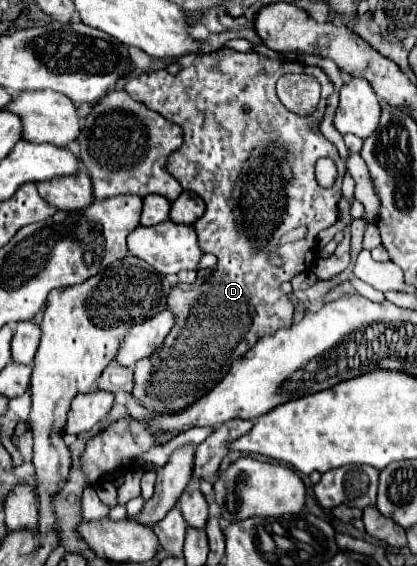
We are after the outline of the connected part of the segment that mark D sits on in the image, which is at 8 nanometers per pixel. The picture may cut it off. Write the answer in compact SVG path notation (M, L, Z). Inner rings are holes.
M224 47L220 51L196 57L190 67L180 69L176 75L170 75L166 69L150 71L128 81L124 89L130 93L134 101L144 103L148 109L160 113L168 121L182 127L184 143L168 159L168 171L180 181L184 189L198 193L206 201L206 213L194 223L194 229L198 233L202 251L214 253L218 257L218 269L208 279L208 285L200 285L194 291L182 291L180 287L174 287L170 291L168 309L172 309L176 325L164 339L162 349L158 349L150 359L146 359L144 371L136 371L134 367L132 395L140 399L150 411L178 411L190 405L196 397L204 395L212 385L216 385L228 371L230 363L240 359L258 339L274 335L278 329L288 327L292 321L294 305L286 297L286 293L280 291L280 285L284 281L290 281L296 273L308 271L312 267L312 263L316 261L318 231L338 221L338 201L342 197L340 187L346 173L346 165L340 159L336 145L330 143L318 131L318 125L328 105L328 97L334 93L334 85L320 67L268 59L264 55L258 57L258 53L238 53L234 49ZM284 73L310 73L318 77L318 83L322 85L322 97L320 105L312 115L296 117L288 109L284 109L274 89L278 77ZM320 157L330 157L338 167L336 183L330 189L320 187L314 177L314 165ZM302 225L308 227L308 235L304 239L294 243L280 241L282 235ZM270 253L278 253L284 259L284 265L270 265Z

